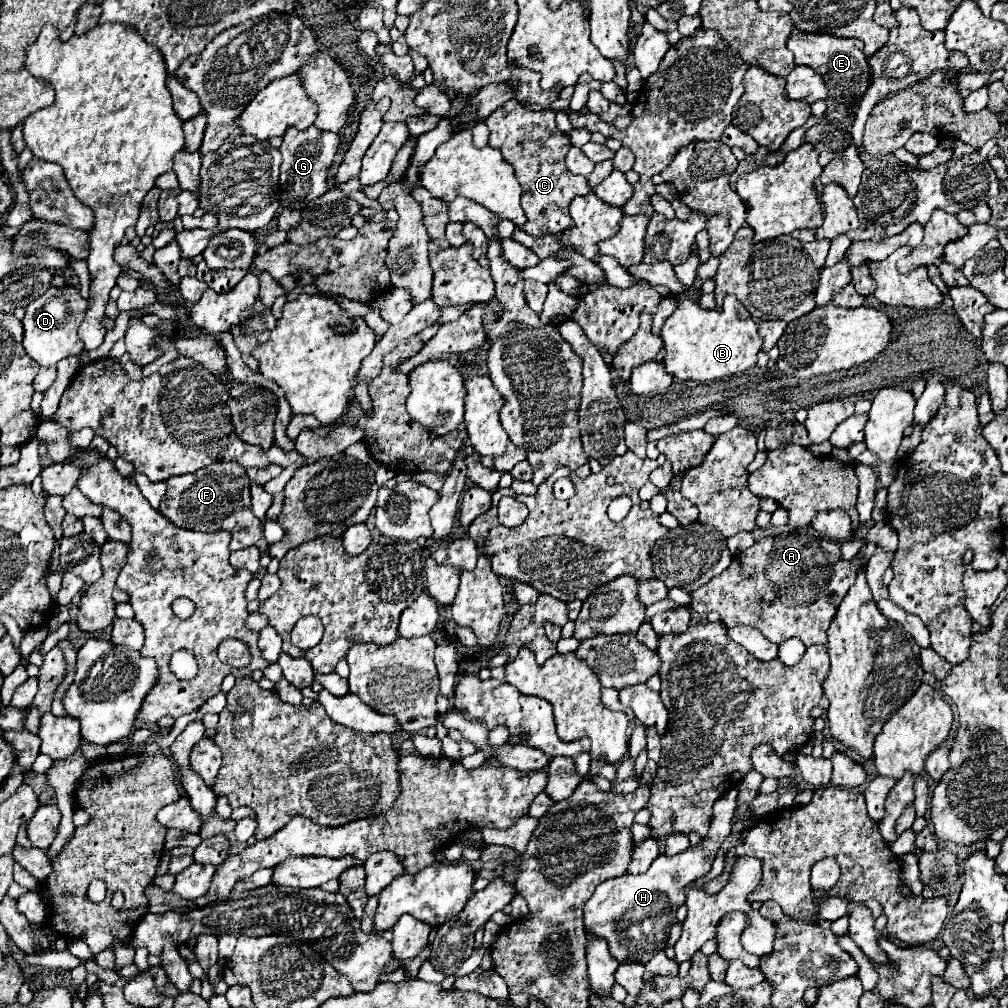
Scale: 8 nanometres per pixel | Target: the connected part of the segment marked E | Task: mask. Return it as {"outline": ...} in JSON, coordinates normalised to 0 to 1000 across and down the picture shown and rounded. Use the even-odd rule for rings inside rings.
{"outline":[[[787,28],[781,48],[787,52],[789,63],[799,63],[816,75],[818,85],[822,87],[822,97],[828,103],[842,107],[842,103],[854,101],[856,93],[862,87],[862,63],[860,63],[860,56],[856,54],[854,40],[830,38],[822,34],[799,34],[799,32],[795,34],[793,30]]]}

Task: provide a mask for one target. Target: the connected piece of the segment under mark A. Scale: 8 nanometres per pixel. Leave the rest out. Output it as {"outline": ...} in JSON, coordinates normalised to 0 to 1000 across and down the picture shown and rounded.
{"outline":[[[801,530],[761,532],[727,552],[725,562],[715,571],[686,587],[686,605],[691,609],[709,605],[719,623],[739,619],[755,625],[769,639],[781,633],[793,633],[799,641],[820,639],[822,617],[854,562],[854,554],[836,556],[832,540],[820,534]]]}

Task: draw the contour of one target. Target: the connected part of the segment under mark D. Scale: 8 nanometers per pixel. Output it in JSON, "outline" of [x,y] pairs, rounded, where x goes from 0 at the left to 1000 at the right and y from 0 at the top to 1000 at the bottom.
{"outline":[[[49,286],[45,292],[41,292],[37,298],[33,298],[23,315],[23,345],[29,355],[33,355],[41,363],[55,363],[61,355],[68,351],[78,351],[82,347],[82,339],[76,335],[76,325],[82,317],[86,302],[84,296],[74,286]]]}

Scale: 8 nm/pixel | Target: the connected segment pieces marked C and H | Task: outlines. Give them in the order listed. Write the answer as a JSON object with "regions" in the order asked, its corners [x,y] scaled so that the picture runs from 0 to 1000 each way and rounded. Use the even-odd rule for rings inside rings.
{"regions":[[[[513,99],[501,101],[493,107],[481,123],[485,125],[485,145],[495,147],[499,157],[511,167],[511,175],[519,185],[517,204],[523,214],[523,222],[517,224],[527,234],[553,232],[564,226],[564,202],[572,192],[582,192],[586,187],[578,175],[570,175],[561,165],[561,155],[566,147],[563,133],[559,133],[551,123],[549,109],[525,109]]],[[[731,782],[723,784],[707,800],[707,813],[703,827],[689,839],[670,849],[652,849],[640,867],[618,867],[600,873],[592,879],[580,897],[580,921],[588,929],[600,931],[610,952],[628,952],[642,956],[654,942],[660,940],[664,923],[672,915],[670,903],[680,895],[682,879],[697,871],[711,849],[713,839],[725,825],[725,810],[731,800]],[[668,913],[668,915],[666,915]]]]}

